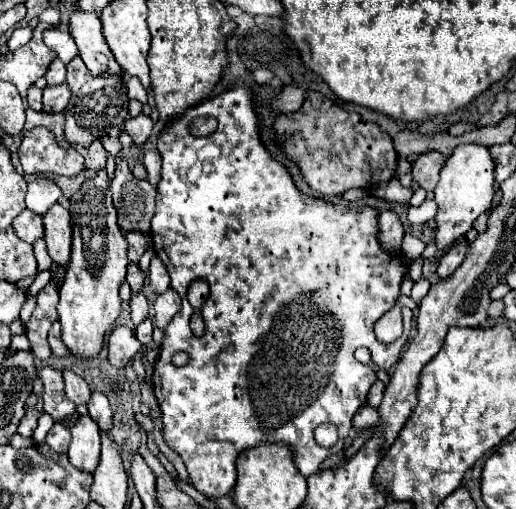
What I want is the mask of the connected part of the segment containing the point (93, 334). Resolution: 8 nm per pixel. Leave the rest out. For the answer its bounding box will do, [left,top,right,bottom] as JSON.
[58,168,128,356]

